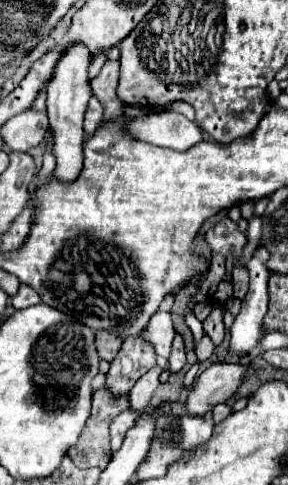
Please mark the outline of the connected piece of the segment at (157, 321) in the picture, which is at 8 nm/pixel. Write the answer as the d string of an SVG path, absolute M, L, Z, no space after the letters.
M159 309L159 311L149 319L145 339L155 345L157 355L167 359L167 357L171 355L173 337L175 337L175 329L173 329L171 315L169 315L167 311L161 311L161 309Z

